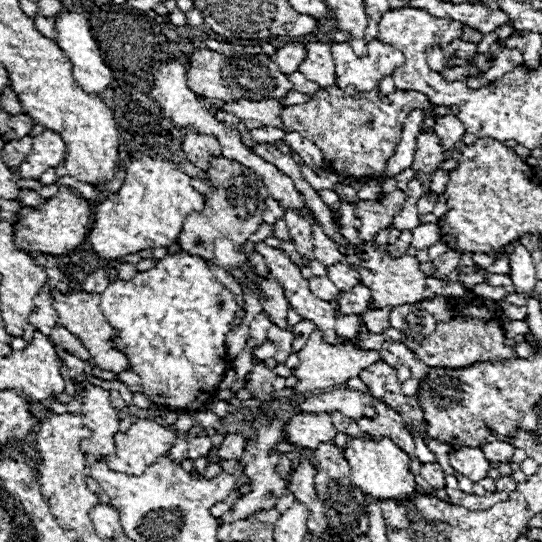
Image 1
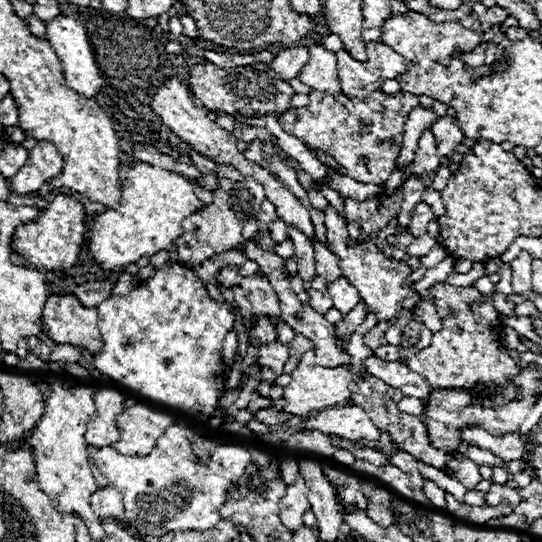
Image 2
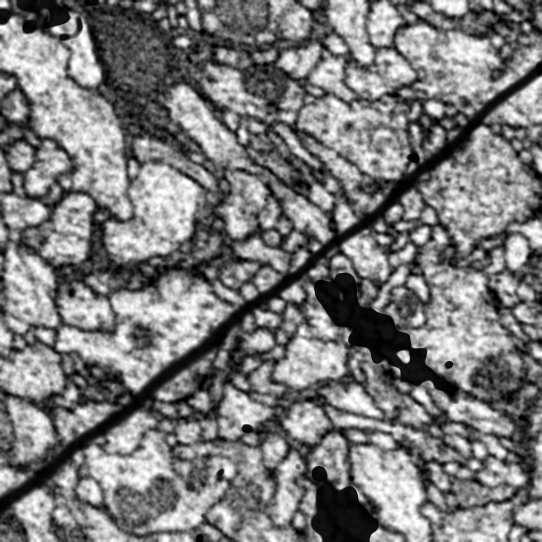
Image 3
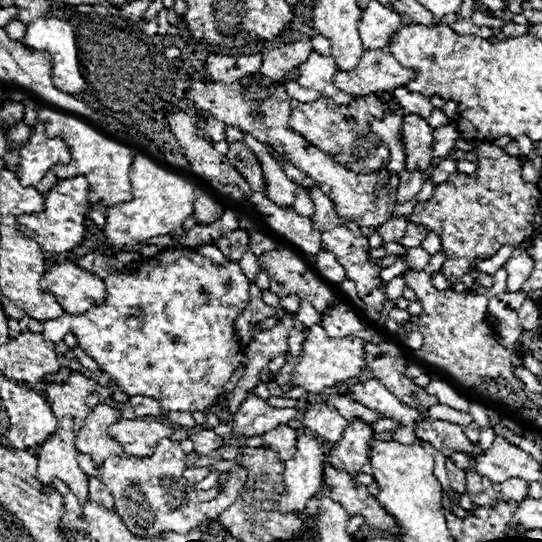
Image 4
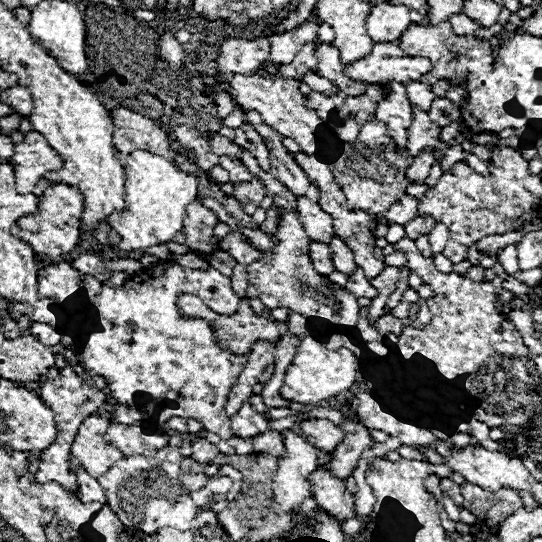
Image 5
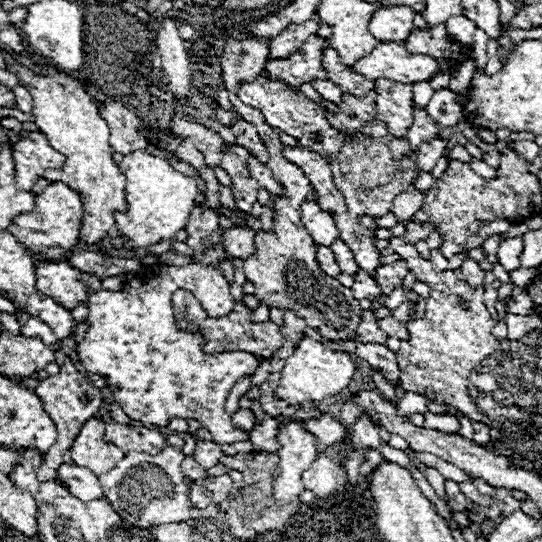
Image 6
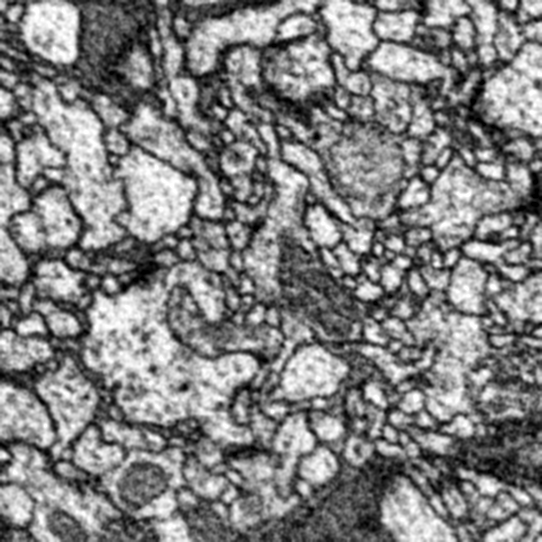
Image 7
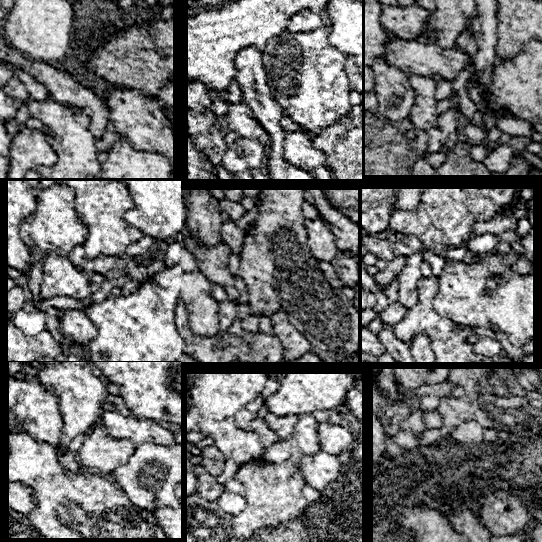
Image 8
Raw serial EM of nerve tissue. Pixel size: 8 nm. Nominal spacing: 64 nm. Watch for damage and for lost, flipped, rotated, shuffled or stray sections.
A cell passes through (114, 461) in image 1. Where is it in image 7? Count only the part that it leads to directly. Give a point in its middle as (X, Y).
(132, 436)

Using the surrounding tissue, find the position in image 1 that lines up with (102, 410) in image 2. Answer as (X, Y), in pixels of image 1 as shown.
(98, 426)

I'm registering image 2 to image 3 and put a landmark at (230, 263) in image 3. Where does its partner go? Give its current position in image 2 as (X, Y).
(219, 261)

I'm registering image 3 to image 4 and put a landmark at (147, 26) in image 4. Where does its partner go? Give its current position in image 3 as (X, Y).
(160, 17)

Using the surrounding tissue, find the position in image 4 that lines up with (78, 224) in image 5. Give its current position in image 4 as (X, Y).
(81, 220)

